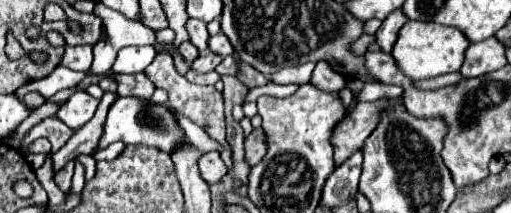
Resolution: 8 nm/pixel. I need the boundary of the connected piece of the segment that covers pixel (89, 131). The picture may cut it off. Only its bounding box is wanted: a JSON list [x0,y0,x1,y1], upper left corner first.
[53,93,115,171]

